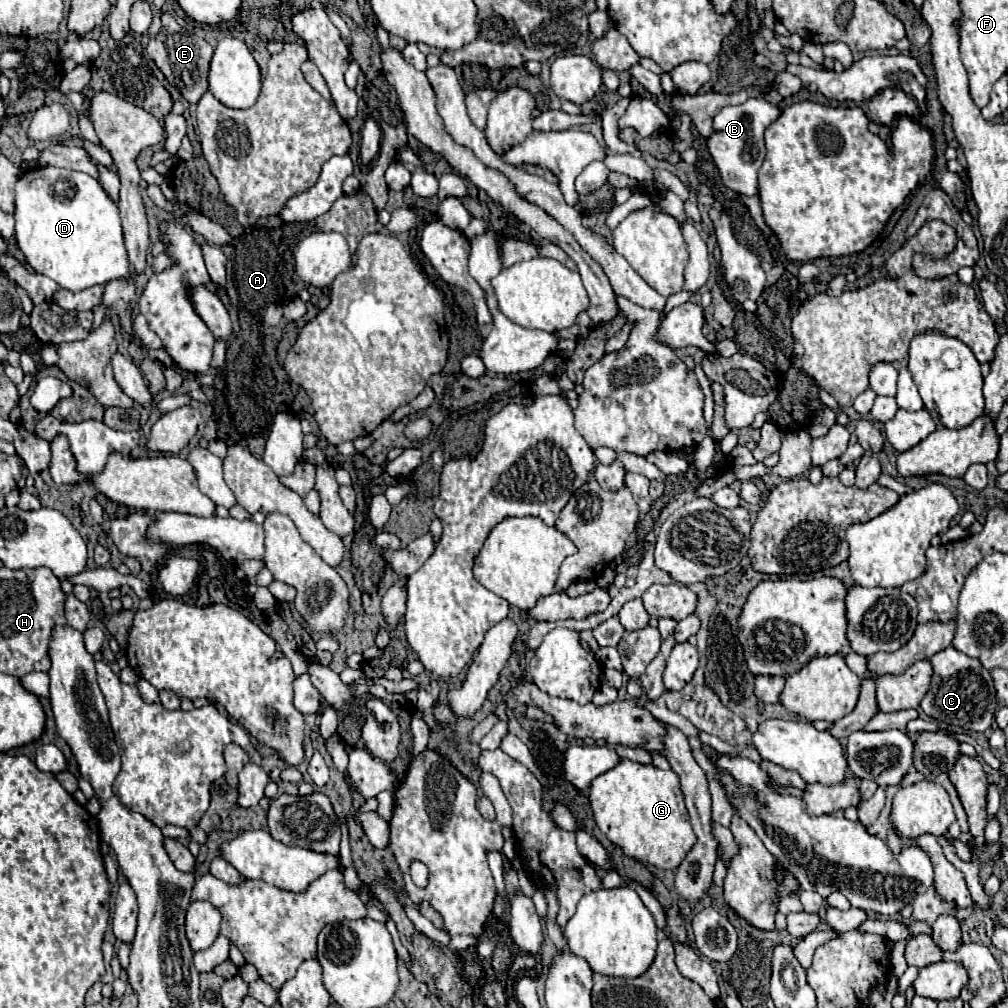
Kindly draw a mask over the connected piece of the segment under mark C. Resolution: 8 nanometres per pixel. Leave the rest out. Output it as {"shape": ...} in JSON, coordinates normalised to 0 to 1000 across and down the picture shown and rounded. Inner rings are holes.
{"shape":[[[944,641],[925,651],[923,659],[927,665],[925,679],[913,698],[913,704],[919,710],[942,720],[952,720],[968,726],[980,724],[988,708],[988,685],[982,667],[968,653],[962,653]]]}

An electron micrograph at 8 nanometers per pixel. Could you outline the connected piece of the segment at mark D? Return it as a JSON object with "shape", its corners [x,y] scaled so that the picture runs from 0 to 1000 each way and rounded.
{"shape":[[[38,165],[20,175],[16,183],[15,236],[26,260],[38,270],[52,276],[60,286],[79,290],[95,282],[105,282],[117,276],[129,276],[129,260],[123,246],[119,212],[115,200],[103,190],[101,183],[83,173],[63,167]]]}

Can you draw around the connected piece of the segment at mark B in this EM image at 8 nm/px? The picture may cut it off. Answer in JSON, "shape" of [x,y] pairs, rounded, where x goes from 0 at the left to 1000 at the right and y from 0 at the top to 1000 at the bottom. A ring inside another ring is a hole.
{"shape":[[[744,97],[738,103],[732,105],[720,105],[716,111],[708,117],[708,133],[702,137],[702,149],[714,169],[716,181],[720,187],[738,192],[748,194],[752,192],[752,181],[750,171],[756,165],[760,147],[758,147],[758,129],[774,115],[772,105],[756,99],[756,97]]]}

